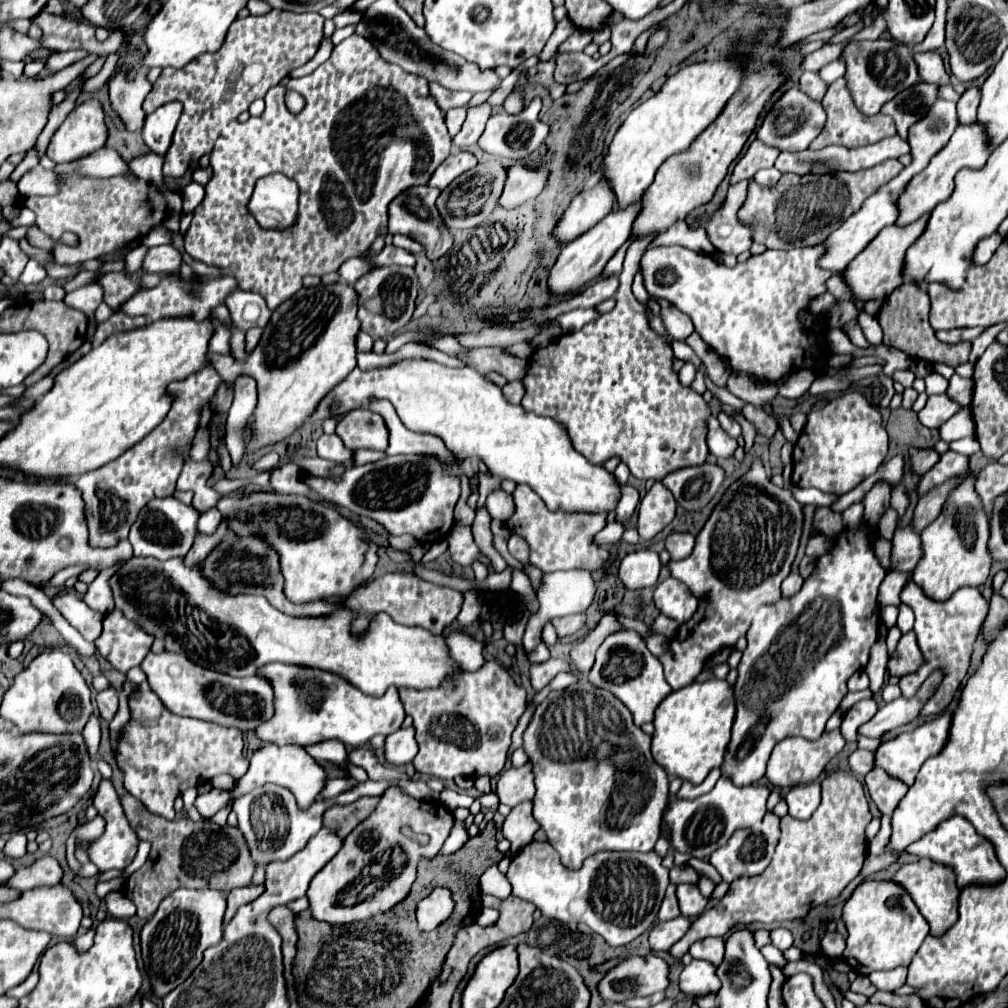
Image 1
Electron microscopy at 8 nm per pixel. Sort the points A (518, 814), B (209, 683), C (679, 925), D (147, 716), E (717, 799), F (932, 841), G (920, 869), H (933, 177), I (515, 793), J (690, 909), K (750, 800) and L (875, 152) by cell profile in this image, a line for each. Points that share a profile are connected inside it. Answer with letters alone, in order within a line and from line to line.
A
B
C
D
E K
F
G
H
I
J
L

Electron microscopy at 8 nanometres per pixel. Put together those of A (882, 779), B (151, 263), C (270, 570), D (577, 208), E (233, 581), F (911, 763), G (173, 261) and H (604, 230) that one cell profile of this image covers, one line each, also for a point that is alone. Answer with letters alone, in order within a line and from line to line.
A
B G
C E
D
F
H

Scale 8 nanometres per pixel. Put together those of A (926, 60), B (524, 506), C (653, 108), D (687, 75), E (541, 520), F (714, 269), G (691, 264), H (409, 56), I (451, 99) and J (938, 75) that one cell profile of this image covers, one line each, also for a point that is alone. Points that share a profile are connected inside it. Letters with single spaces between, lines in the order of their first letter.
A J
B E
C D
F G
H
I

